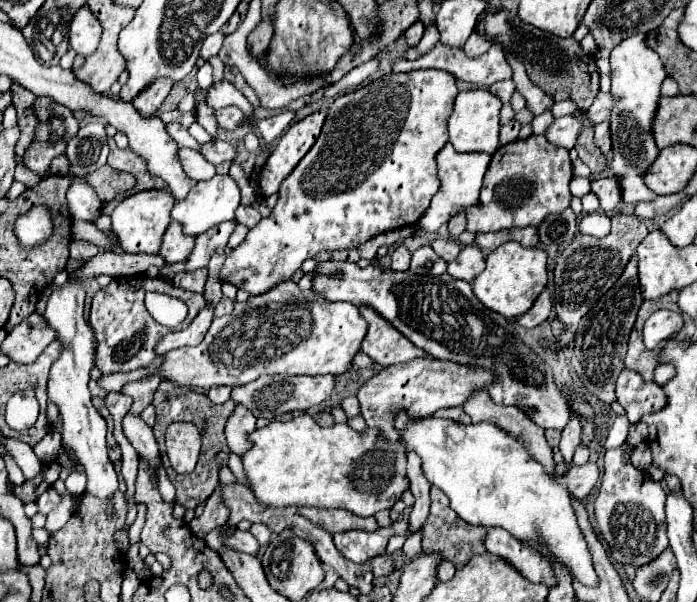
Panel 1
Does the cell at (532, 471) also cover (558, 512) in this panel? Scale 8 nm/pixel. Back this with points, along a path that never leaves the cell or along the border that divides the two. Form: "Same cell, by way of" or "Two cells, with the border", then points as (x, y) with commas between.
Same cell, by way of (552, 491)

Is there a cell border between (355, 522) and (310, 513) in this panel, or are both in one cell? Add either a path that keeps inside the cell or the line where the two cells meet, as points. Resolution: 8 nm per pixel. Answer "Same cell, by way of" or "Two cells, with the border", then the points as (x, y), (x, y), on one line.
Same cell, by way of (333, 524)

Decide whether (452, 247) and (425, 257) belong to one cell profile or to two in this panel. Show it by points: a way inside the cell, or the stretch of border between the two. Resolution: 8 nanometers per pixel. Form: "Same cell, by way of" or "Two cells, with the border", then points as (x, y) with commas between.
Two cells, with the border (429, 245), (440, 257), (442, 257), (442, 259), (444, 259), (444, 261), (447, 262)

